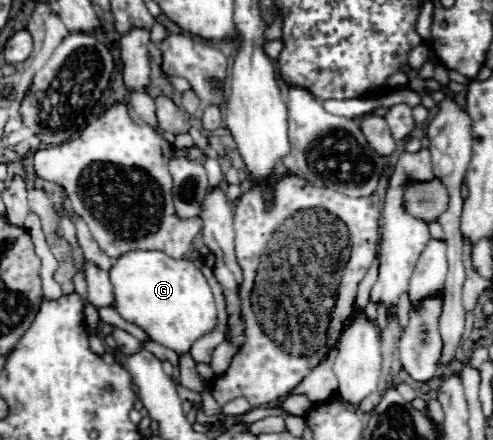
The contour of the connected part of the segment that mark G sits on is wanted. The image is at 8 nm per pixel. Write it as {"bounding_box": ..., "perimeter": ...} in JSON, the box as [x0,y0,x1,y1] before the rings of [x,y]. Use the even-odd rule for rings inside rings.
{"bounding_box":[110,251,216,355],"perimeter":[[[128,251],[120,255],[110,273],[114,309],[130,323],[142,327],[152,341],[184,355],[192,343],[216,327],[216,305],[200,269],[188,259],[172,259],[162,251]]]}

